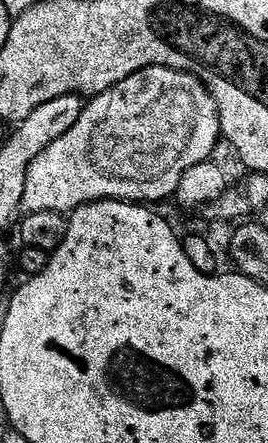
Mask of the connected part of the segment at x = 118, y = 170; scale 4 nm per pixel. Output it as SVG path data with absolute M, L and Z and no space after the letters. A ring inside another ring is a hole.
M146 68L129 78L125 78L125 82L113 86L109 91L100 92L98 96L94 97L84 107L81 118L77 118L77 126L73 126L73 130L69 130L69 134L57 138L57 142L53 142L45 151L37 154L37 158L32 162L31 169L27 175L23 207L27 212L53 210L54 212L70 214L77 208L84 208L86 204L95 204L99 200L151 202L147 200L167 200L170 196L172 199L178 193L181 180L185 178L185 174L189 170L193 170L193 166L208 163L214 157L211 155L214 154L219 140L221 144L222 131L223 124L219 120L219 106L214 97L211 96L210 89L207 88L207 85L194 72L178 72L176 68Z

